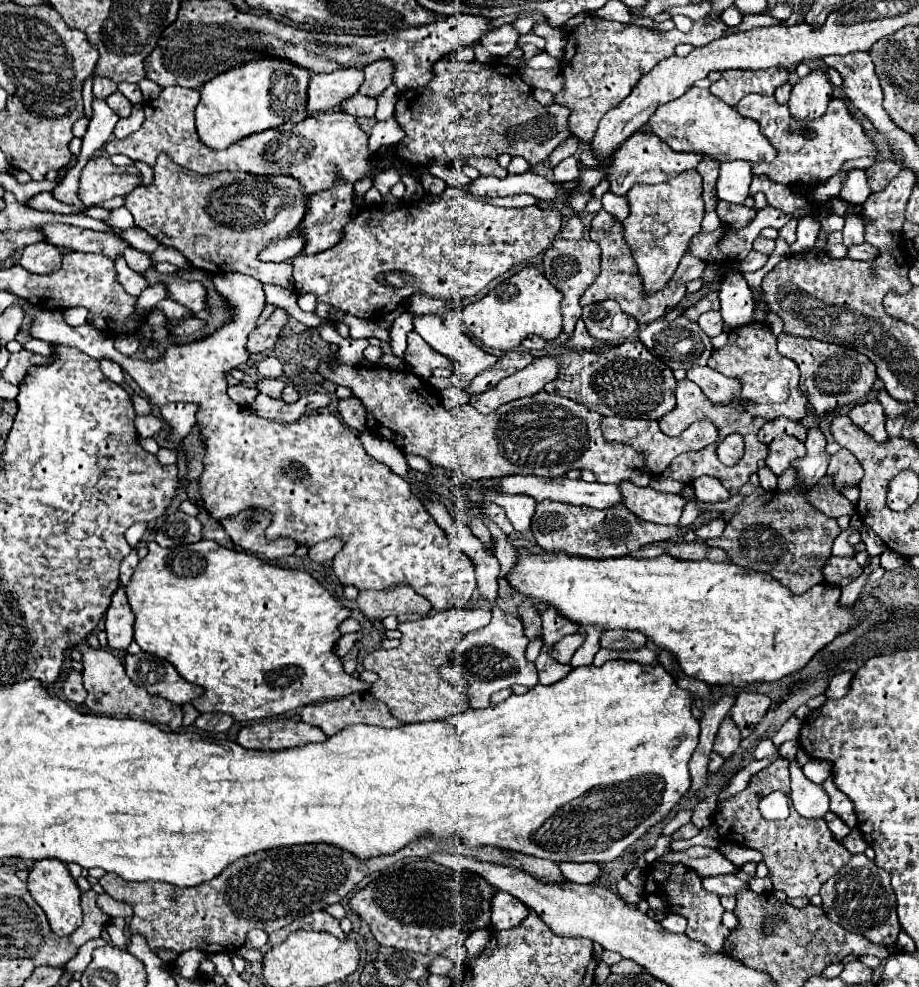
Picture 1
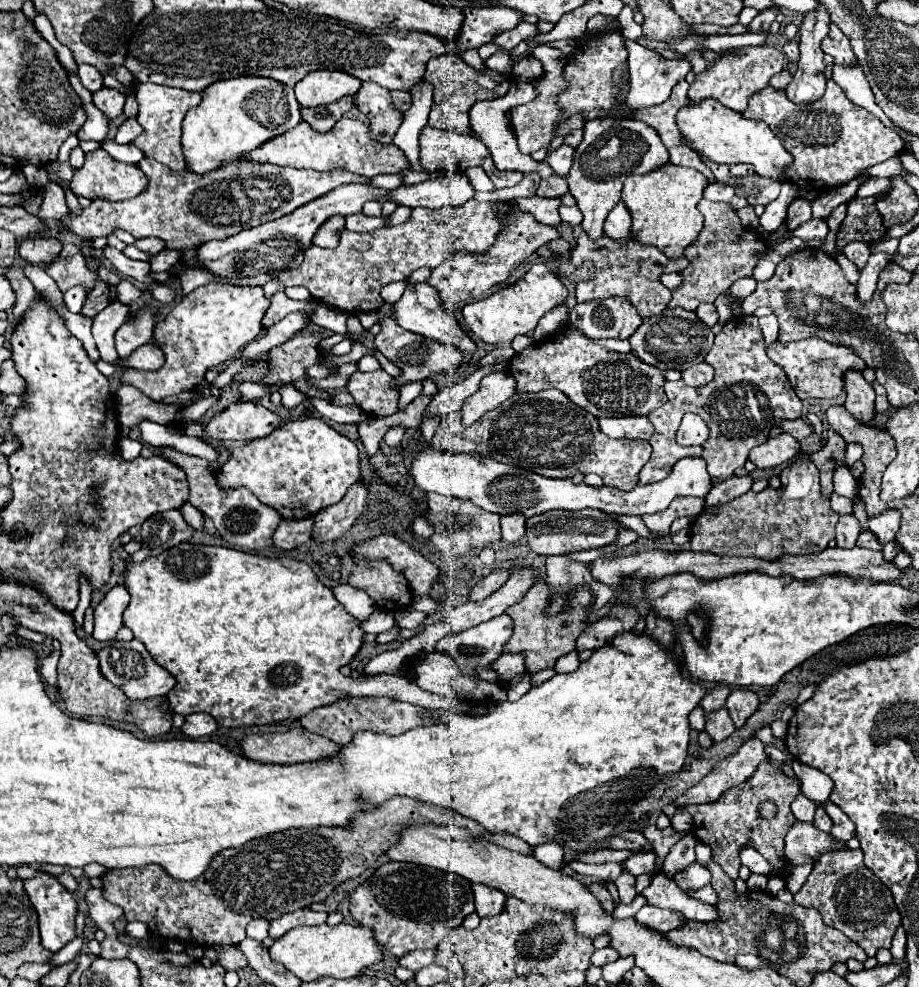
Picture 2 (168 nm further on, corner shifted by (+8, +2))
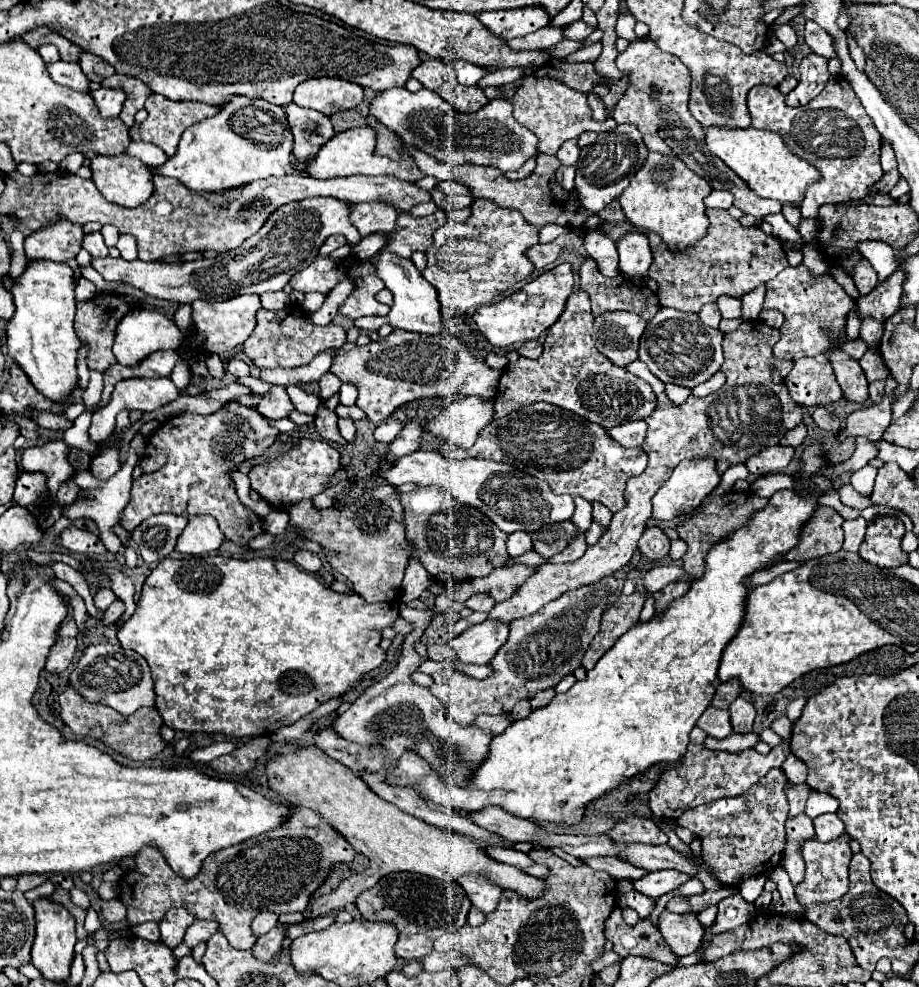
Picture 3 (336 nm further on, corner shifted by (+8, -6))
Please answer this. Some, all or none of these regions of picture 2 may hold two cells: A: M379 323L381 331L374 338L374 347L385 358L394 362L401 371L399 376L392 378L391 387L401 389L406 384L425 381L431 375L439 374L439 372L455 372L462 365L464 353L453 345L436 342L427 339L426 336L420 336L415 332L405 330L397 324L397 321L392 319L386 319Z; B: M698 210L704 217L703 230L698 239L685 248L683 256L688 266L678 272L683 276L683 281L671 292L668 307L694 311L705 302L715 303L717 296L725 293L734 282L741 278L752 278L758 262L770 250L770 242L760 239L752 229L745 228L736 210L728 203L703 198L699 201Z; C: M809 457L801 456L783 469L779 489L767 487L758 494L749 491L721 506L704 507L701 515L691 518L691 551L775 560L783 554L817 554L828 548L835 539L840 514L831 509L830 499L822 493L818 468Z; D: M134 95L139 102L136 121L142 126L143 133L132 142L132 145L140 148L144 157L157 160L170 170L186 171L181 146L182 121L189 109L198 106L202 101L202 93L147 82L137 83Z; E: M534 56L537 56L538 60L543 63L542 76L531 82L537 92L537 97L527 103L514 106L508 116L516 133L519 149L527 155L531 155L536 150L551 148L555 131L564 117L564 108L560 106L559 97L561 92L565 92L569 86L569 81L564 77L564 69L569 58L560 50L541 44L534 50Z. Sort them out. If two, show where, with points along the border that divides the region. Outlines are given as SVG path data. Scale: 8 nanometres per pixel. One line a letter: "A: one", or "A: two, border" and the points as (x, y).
A: one
B: one
C: one
D: one
E: one

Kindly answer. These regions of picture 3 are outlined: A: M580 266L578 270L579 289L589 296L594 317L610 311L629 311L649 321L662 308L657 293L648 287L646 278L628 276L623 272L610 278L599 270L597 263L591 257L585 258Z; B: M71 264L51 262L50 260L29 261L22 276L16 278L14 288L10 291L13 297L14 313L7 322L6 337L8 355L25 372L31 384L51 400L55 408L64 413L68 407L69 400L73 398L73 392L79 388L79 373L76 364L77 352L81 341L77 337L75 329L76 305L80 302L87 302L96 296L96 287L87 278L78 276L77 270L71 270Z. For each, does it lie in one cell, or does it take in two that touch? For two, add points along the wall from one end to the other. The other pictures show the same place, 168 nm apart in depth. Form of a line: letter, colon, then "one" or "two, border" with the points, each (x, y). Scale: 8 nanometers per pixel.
A: one
B: two, border (77, 275), (73, 288), (74, 300), (77, 303)

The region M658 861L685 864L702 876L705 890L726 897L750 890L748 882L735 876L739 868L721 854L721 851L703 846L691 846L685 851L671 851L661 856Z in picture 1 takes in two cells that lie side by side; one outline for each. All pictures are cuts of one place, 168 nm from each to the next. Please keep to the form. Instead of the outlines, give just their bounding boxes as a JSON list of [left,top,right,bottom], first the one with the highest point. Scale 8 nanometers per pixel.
[[658,846,739,878],[702,874,750,897]]

